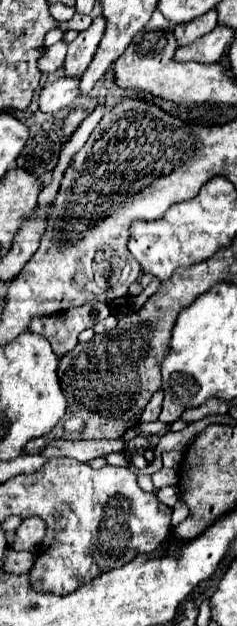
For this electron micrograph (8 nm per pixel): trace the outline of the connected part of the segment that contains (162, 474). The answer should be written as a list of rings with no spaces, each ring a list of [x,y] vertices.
[[[162,467],[158,473],[152,475],[152,481],[154,481],[156,489],[168,487],[168,485],[178,485],[178,469],[166,469],[166,467]]]

